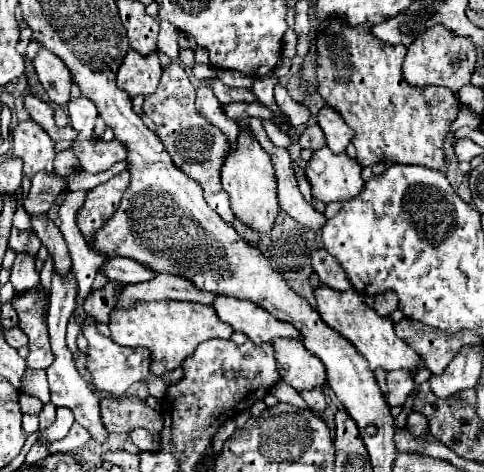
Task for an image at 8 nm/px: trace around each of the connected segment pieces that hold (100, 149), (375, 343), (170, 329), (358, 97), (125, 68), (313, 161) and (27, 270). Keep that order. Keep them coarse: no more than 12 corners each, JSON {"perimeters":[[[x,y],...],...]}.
{"perimeters":[[[78,129],[72,151],[86,173],[100,173],[124,161],[116,139],[94,141]],[[316,289],[322,321],[368,369],[406,369],[422,357],[356,291]],[[210,305],[112,311],[112,339],[150,351],[150,373],[180,367],[202,341],[230,339]],[[372,25],[314,41],[318,93],[362,167],[442,169],[460,107],[408,87]],[[130,49],[118,87],[130,97],[156,91],[162,67],[156,51]],[[328,147],[304,167],[322,203],[354,199],[364,187],[356,159]],[[16,255],[10,271],[14,295],[36,289],[34,257]]]}

